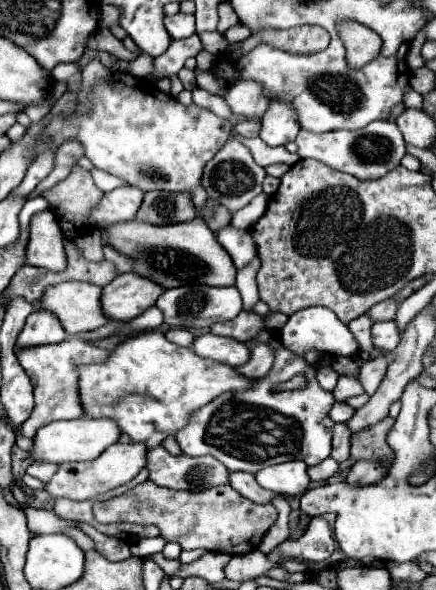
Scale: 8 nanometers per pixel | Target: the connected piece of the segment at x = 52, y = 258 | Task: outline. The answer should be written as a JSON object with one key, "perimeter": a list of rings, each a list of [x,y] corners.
{"perimeter":[[[50,209],[36,213],[30,219],[30,241],[26,247],[26,261],[34,267],[62,271],[66,267],[66,253],[58,221]]]}

